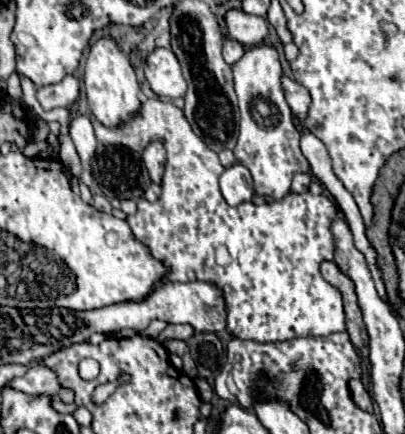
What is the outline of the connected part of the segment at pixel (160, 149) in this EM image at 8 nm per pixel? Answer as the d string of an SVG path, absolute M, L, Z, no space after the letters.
M153 140L143 150L143 162L149 170L149 176L155 184L161 184L163 170L165 170L165 146L159 140Z

